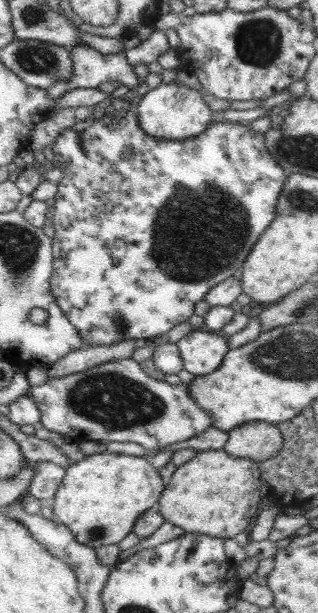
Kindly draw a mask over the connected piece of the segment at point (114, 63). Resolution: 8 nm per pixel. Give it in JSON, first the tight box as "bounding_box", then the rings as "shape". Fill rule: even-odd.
{"bounding_box":[70,44,140,88],"shape":[[[86,44],[70,49],[73,58],[73,75],[70,88],[97,88],[102,83],[115,79],[123,80],[128,87],[140,85],[140,80],[123,51],[116,54],[102,54]]]}

